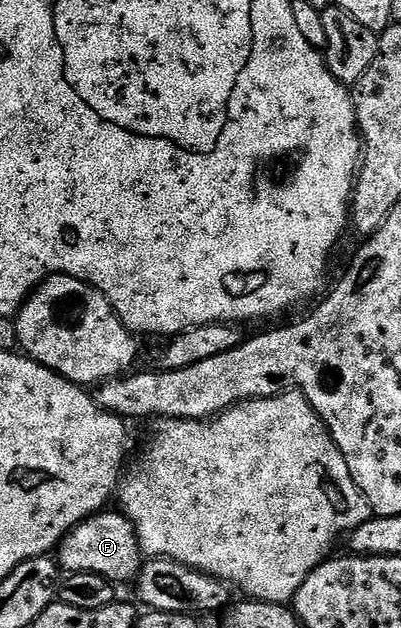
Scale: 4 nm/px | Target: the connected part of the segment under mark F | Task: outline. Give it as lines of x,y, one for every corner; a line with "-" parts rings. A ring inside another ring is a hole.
104,509
98,515
91,515
84,523
79,523
57,548
57,562
64,572
75,574
97,574
114,585
130,584
138,575
145,562
139,549
139,538
135,526
127,516
118,510

